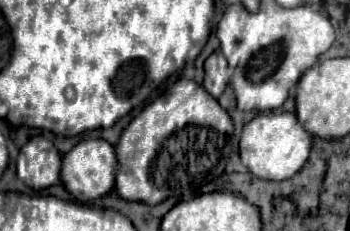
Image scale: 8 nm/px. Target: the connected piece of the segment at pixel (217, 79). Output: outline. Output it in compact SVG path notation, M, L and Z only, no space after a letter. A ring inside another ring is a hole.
M214 51L206 63L204 63L206 75L204 75L204 87L212 97L220 97L230 81L230 69L226 63L226 57L220 51Z

